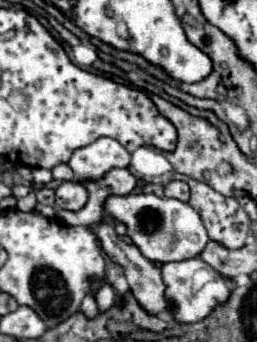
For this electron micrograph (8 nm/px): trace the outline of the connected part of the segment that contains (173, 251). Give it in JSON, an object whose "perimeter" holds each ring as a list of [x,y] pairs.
{"perimeter":[[[109,195],[103,203],[103,213],[127,227],[127,237],[141,249],[141,253],[153,263],[183,261],[199,257],[205,249],[209,235],[199,213],[179,199],[157,197],[157,195]]]}

